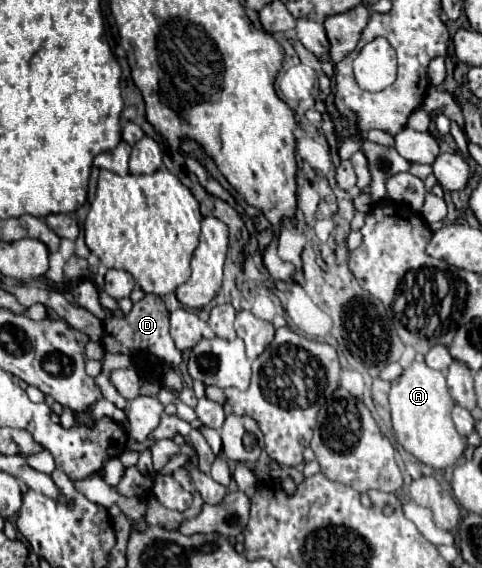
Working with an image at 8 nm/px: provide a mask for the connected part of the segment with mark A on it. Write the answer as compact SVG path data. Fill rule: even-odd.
M413 362L397 380L391 382L389 390L395 440L419 462L437 470L453 466L465 450L465 440L451 420L451 408L455 402L447 390L445 379L447 383L447 372L433 370L425 362Z

